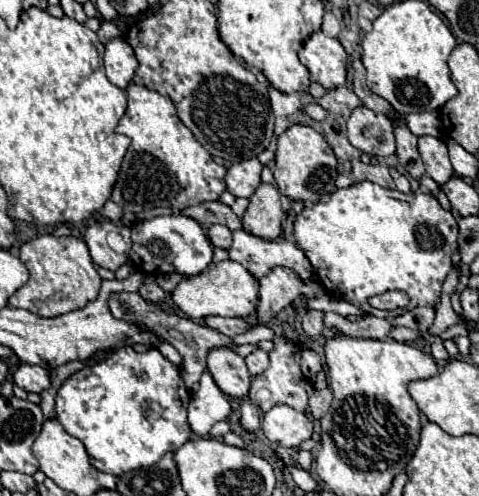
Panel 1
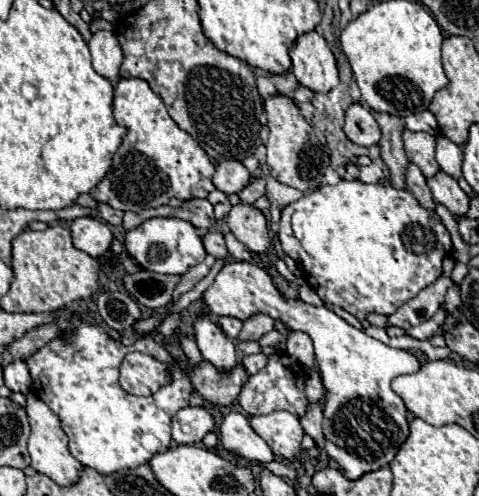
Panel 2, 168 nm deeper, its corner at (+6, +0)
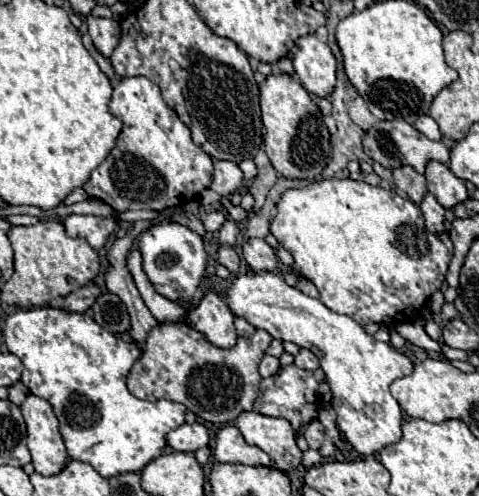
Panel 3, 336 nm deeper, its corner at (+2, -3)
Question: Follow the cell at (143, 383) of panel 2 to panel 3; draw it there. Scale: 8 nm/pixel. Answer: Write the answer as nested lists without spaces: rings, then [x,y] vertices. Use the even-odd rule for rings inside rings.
[[[188,322],[158,324],[152,328],[144,352],[128,376],[128,390],[140,400],[164,398],[180,402],[210,424],[232,424],[242,412],[252,410],[262,380],[258,364],[270,342],[272,336],[266,330],[256,330],[250,340],[238,340],[236,346],[224,350],[208,342]],[[224,360],[232,372],[224,372]]]

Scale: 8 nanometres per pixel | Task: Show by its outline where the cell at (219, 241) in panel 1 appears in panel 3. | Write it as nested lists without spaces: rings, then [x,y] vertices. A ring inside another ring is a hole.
[[[222,246],[218,250],[218,262],[222,266],[226,266],[230,272],[238,272],[238,268],[240,268],[240,258],[232,246]]]

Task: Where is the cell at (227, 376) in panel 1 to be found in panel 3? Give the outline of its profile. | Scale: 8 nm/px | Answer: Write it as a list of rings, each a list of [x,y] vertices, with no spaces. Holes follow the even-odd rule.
[[[208,290],[206,296],[188,310],[188,322],[220,348],[232,348],[236,344],[234,314],[214,290]]]

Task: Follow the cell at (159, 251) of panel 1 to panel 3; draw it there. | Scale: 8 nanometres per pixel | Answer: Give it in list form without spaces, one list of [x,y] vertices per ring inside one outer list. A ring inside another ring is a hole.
[[[162,222],[140,234],[138,248],[142,252],[142,268],[154,290],[172,302],[192,302],[196,288],[206,272],[206,250],[202,238],[190,228],[176,222]]]

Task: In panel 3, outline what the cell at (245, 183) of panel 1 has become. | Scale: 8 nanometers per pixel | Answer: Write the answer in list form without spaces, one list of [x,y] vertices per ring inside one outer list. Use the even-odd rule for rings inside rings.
[[[214,160],[210,188],[220,196],[230,196],[232,192],[242,188],[242,170],[234,162]]]

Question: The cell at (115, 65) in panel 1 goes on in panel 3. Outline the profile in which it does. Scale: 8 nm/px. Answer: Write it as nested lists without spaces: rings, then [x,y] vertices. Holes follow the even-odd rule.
[[[88,14],[86,24],[88,24],[88,34],[92,36],[92,42],[98,48],[98,52],[102,52],[106,58],[110,58],[112,50],[116,48],[116,42],[120,40],[118,22],[106,20],[106,18],[96,18],[96,16]]]

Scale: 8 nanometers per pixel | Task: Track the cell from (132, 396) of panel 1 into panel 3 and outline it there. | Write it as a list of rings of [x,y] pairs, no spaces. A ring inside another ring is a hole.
[[[46,306],[46,308],[30,308],[30,310],[16,310],[16,312],[12,312],[12,314],[6,316],[6,322],[4,322],[4,342],[6,342],[8,350],[10,350],[12,354],[16,354],[16,356],[22,360],[22,364],[24,364],[24,372],[22,372],[20,382],[22,382],[34,396],[44,398],[44,400],[52,406],[52,410],[54,410],[54,414],[56,414],[56,418],[58,418],[58,424],[60,424],[60,434],[62,434],[62,440],[64,440],[64,444],[66,444],[68,456],[74,458],[74,460],[80,460],[80,462],[90,462],[90,464],[96,468],[96,472],[98,472],[100,476],[104,476],[104,478],[112,478],[112,476],[124,474],[124,472],[140,472],[148,462],[152,462],[154,458],[162,456],[162,452],[164,452],[164,448],[166,448],[166,442],[164,442],[166,434],[168,434],[170,430],[178,428],[180,424],[184,424],[184,414],[186,414],[186,406],[184,406],[184,404],[170,402],[170,400],[146,402],[146,400],[138,400],[136,396],[132,396],[132,394],[128,392],[128,388],[126,388],[126,376],[128,376],[128,372],[130,372],[130,364],[134,364],[134,362],[140,358],[140,348],[138,348],[134,342],[122,342],[118,336],[106,332],[106,330],[100,328],[100,326],[92,320],[92,316],[86,314],[86,312],[84,312],[84,314],[76,314],[76,312],[66,312],[66,310],[50,308],[50,306]]]

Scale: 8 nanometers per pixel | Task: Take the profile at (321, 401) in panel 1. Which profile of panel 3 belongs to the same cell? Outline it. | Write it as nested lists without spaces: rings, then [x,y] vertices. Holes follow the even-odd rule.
[[[314,420],[314,422],[306,428],[304,438],[306,438],[306,442],[308,442],[308,448],[318,450],[318,448],[322,446],[322,442],[324,442],[324,426],[320,426],[320,422]]]

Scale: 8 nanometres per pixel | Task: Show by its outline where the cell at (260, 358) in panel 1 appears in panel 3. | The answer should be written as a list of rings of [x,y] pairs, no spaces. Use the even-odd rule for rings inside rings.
[[[266,354],[266,356],[262,358],[262,362],[260,362],[260,376],[262,376],[262,378],[274,376],[274,374],[278,372],[278,368],[280,368],[280,360]]]

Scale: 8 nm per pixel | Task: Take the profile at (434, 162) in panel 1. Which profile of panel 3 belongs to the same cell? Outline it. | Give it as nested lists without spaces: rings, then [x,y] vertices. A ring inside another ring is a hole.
[[[378,120],[362,138],[362,148],[364,152],[378,164],[382,164],[388,170],[394,170],[398,166],[412,166],[416,172],[424,174],[424,168],[430,160],[438,160],[442,164],[446,164],[450,160],[450,150],[446,148],[444,142],[432,142],[428,138],[424,138],[424,134],[420,134],[414,126],[410,126],[404,120],[392,120],[392,122],[384,122]]]

